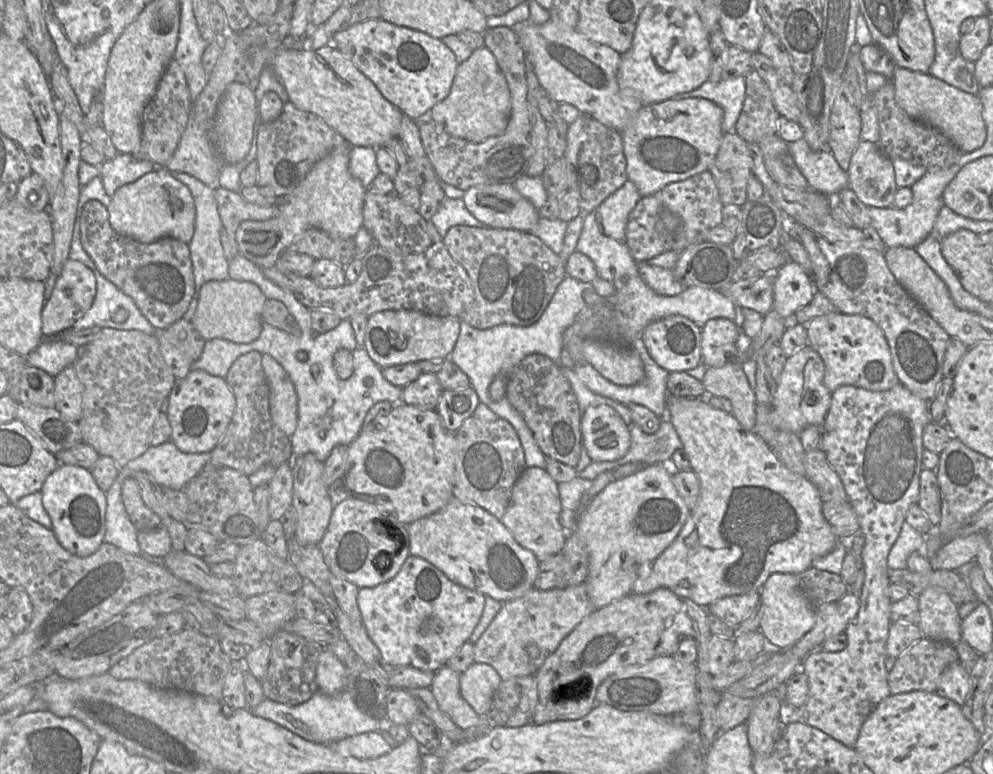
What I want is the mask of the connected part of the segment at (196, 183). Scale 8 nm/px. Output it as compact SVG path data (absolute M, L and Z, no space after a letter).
M170 172L174 178L185 184L194 199L196 218L195 231L188 242L192 261L195 290L187 311L184 313L185 320L191 320L198 306L200 290L203 284L212 280L225 280L228 278L229 261L226 259L221 244L221 232L223 229L218 205L215 197L215 189L207 186L197 178L183 172Z

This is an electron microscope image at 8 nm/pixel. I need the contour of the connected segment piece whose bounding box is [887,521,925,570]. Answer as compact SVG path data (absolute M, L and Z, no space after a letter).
M904 521L900 534L887 558L889 569L900 570L906 568L908 557L914 552L920 552L924 542L925 536Z

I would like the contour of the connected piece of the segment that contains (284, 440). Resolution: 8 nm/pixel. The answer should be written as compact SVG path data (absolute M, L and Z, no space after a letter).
M251 351L241 355L229 368L225 380L235 396L236 406L223 437L211 451L210 465L234 468L247 476L267 465L291 465L291 438L273 423L270 415L270 392L262 367L262 354Z

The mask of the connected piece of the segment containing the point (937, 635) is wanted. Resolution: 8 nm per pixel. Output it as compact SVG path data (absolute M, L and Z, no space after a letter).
M927 588L918 596L918 626L923 637L956 645L962 641L959 605L939 588Z

